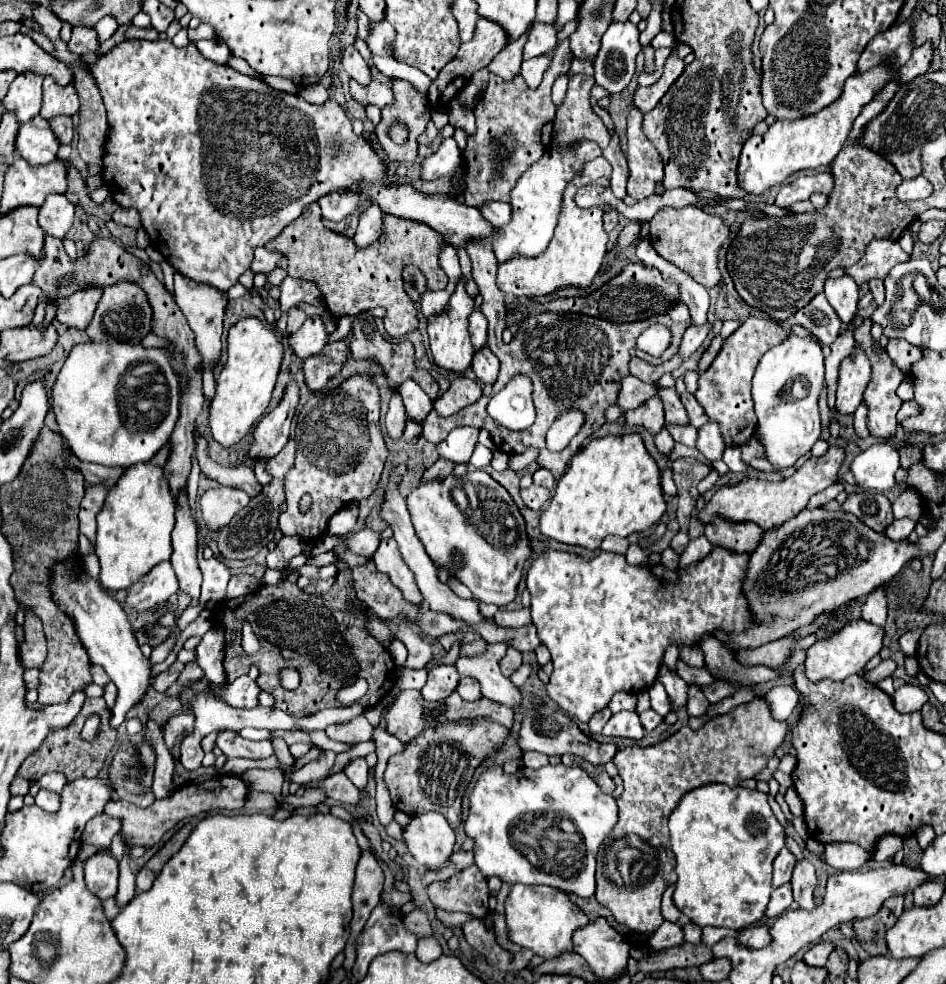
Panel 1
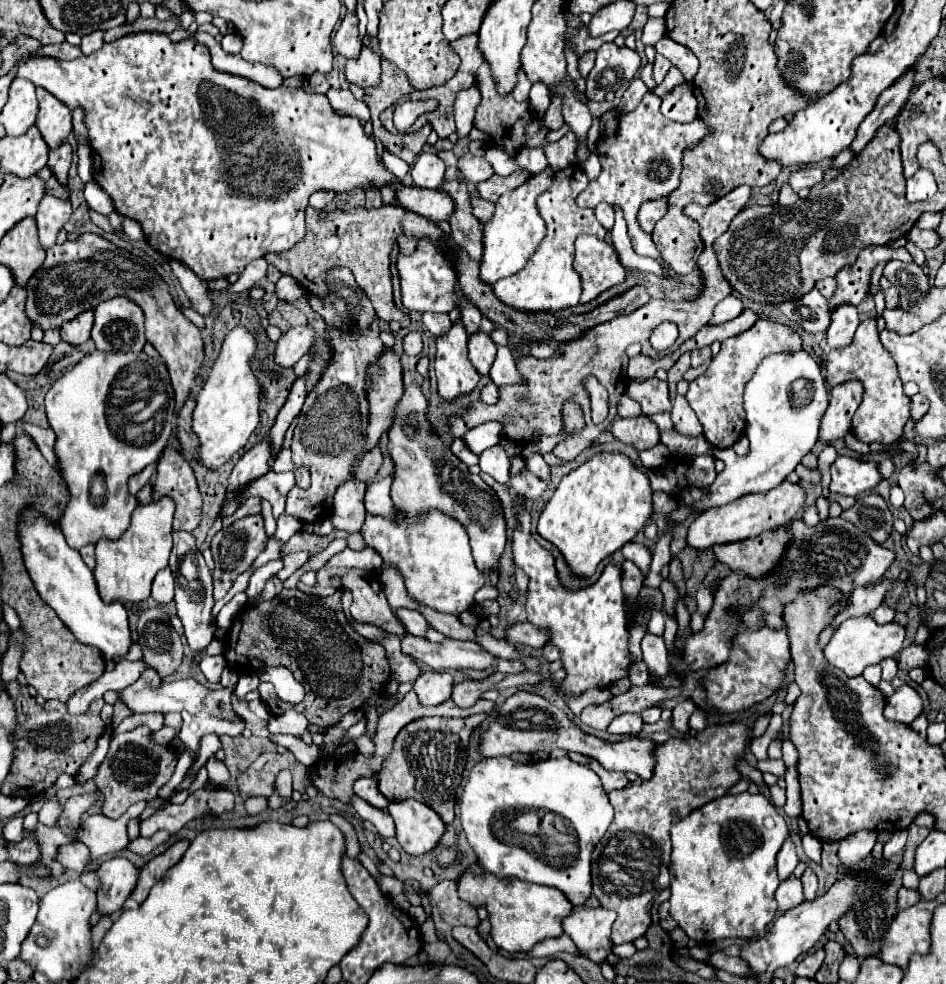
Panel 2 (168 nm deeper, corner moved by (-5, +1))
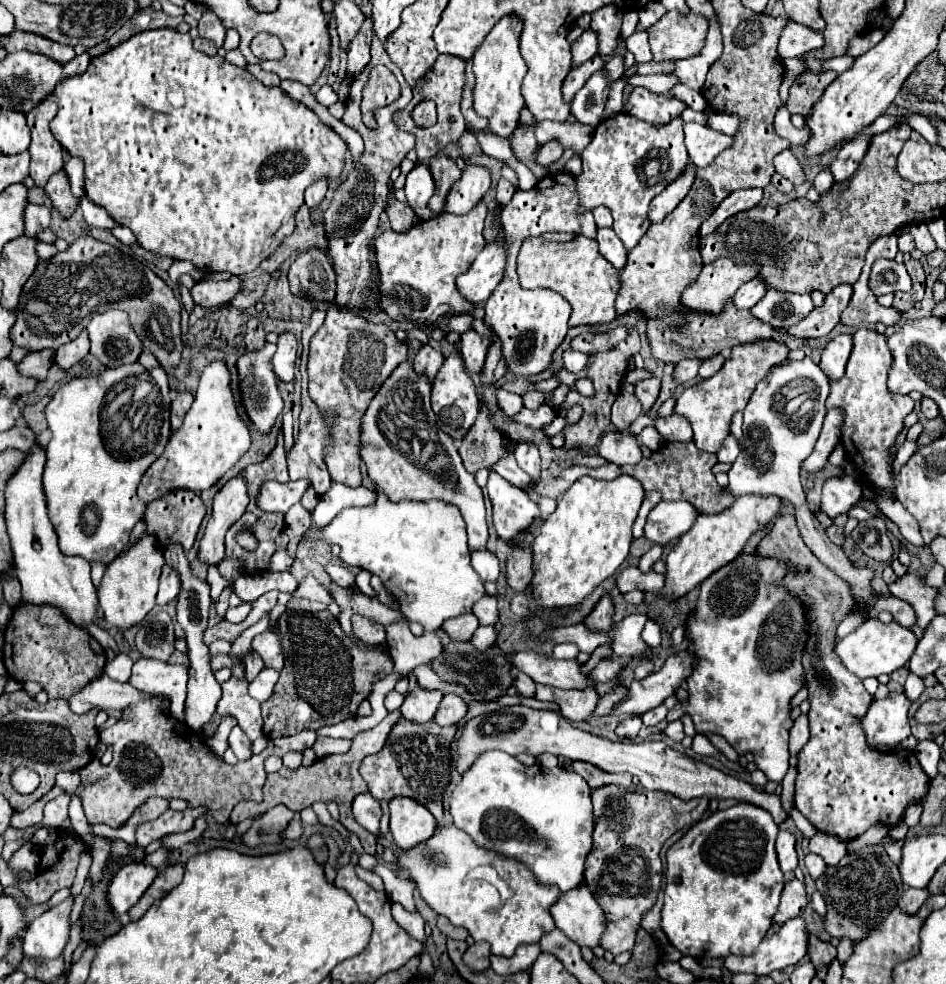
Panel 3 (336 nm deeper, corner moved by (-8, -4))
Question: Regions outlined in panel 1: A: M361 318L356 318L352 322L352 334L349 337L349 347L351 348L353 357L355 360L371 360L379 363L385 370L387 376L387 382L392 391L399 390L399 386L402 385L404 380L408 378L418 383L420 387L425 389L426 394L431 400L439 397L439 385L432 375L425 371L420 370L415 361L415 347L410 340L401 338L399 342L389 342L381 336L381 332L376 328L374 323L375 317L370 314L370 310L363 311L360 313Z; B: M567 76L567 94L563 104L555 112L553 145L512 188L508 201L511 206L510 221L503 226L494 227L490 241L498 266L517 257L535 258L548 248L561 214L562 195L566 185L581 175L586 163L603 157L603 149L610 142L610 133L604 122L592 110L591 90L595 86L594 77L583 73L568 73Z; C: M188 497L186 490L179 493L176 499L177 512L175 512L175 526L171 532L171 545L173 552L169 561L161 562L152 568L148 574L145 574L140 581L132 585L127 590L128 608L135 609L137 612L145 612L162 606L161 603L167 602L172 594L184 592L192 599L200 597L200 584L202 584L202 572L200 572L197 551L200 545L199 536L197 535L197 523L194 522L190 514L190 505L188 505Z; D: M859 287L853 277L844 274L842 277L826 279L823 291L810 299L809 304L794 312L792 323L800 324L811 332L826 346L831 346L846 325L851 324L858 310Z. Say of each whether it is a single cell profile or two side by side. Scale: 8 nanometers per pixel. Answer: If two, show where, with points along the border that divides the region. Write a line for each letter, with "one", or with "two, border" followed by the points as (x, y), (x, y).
A: one
B: two, border (551, 149), (556, 146), (572, 144), (582, 138), (592, 140), (602, 149)
C: two, border (170, 561), (175, 575), (179, 589)
D: two, border (823, 291), (827, 302), (845, 325)

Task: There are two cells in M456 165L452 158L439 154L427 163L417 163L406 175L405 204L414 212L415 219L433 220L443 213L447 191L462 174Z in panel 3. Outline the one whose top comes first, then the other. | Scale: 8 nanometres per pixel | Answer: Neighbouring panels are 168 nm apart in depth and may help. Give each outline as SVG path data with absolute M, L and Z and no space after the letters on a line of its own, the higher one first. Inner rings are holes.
M440 154L427 161L427 167L434 180L434 194L429 201L429 207L433 212L443 213L447 191L452 188L454 181L458 180L462 174L456 165L456 161L452 158Z
M417 163L406 175L406 185L403 187L406 205L414 212L419 221L433 220L439 213L429 207L430 197L434 194L434 180L427 167L427 163Z

